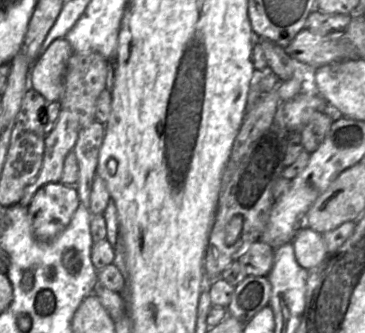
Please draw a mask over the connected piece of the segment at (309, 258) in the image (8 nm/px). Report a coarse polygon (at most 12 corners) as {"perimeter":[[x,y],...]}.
{"perimeter":[[302,227],[292,241],[310,271],[328,256],[322,235]]}

